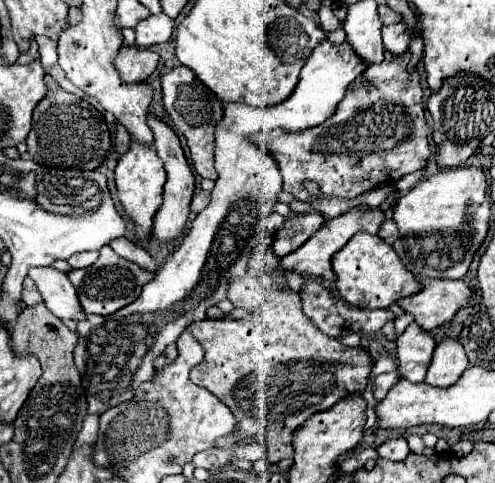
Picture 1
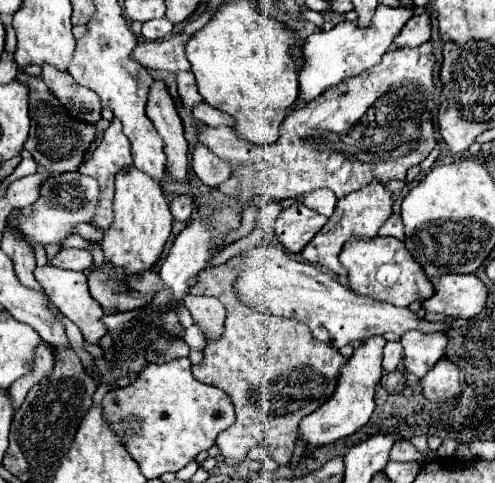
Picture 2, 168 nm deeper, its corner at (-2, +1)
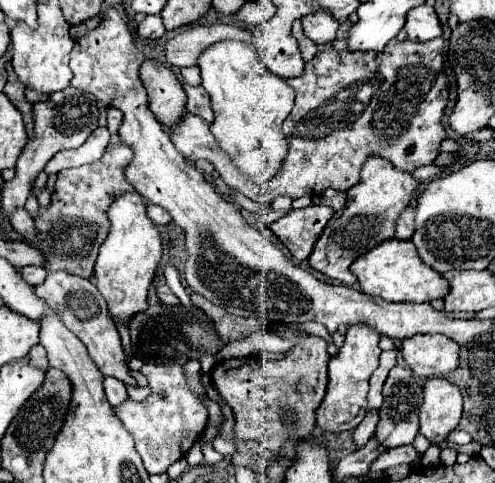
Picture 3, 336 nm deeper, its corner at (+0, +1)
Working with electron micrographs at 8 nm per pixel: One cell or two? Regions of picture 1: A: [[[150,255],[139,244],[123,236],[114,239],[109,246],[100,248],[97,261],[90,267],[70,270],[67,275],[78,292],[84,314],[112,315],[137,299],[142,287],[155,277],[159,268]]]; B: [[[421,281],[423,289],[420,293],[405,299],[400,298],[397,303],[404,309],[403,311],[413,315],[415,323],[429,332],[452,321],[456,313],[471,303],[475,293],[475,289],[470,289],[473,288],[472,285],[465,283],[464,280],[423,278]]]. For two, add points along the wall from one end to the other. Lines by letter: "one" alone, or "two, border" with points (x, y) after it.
A: two, border (109, 245), (116, 253), (148, 268), (154, 274)
B: one

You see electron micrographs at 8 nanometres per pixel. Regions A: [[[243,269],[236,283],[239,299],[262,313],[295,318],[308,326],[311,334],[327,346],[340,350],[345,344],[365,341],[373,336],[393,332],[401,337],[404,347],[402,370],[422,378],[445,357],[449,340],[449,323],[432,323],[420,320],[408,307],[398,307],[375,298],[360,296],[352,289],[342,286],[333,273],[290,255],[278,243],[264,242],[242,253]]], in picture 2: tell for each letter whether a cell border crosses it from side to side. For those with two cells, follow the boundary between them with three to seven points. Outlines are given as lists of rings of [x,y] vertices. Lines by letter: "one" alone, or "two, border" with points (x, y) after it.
A: two, border (447, 333), (409, 329), (400, 336)

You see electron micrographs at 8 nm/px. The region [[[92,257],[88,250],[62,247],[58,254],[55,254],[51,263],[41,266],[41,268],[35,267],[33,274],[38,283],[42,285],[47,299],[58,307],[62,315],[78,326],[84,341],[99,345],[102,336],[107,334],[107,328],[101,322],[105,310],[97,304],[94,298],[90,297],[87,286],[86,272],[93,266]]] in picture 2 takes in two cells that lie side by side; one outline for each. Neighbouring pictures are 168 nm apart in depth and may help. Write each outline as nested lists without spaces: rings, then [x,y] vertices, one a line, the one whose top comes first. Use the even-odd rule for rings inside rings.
[[[61,248],[51,261],[51,265],[65,270],[87,272],[93,266],[92,254],[80,248]]]
[[[48,263],[45,266],[41,266],[41,268],[35,267],[33,274],[38,283],[42,285],[47,299],[50,299],[58,307],[62,315],[78,326],[78,329],[83,334],[84,341],[99,345],[102,336],[107,334],[107,328],[101,322],[105,310],[97,304],[94,298],[90,297],[86,272],[65,270]]]

